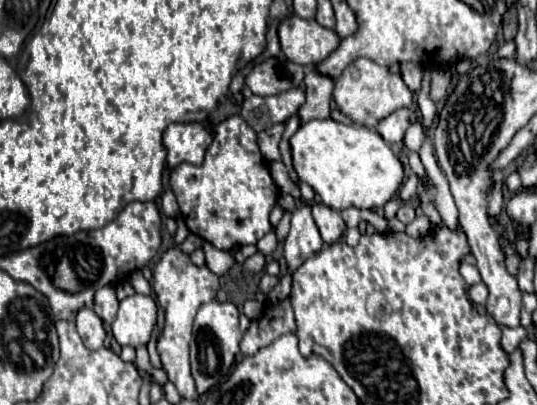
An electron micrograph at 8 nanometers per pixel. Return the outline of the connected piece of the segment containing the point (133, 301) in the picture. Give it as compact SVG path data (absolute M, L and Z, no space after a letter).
M134 294L120 302L112 322L112 336L120 346L140 346L152 338L156 326L156 302L150 296Z

